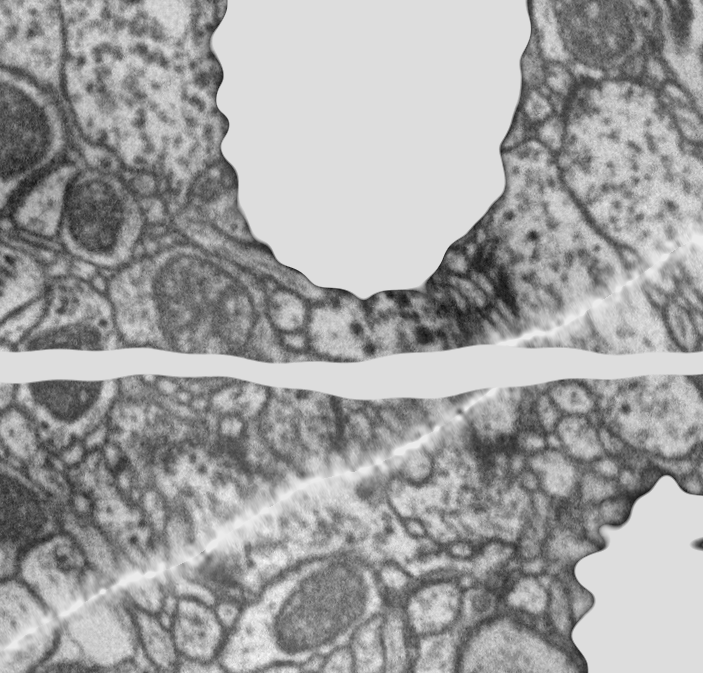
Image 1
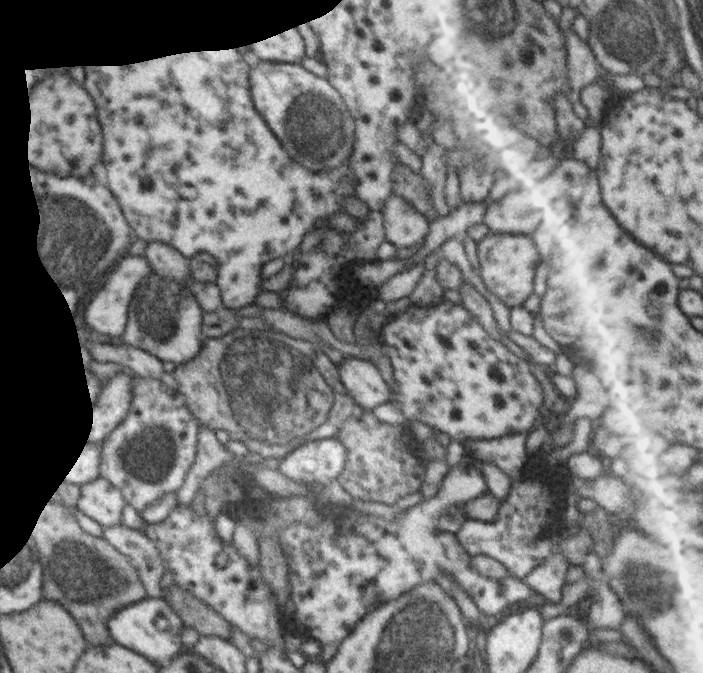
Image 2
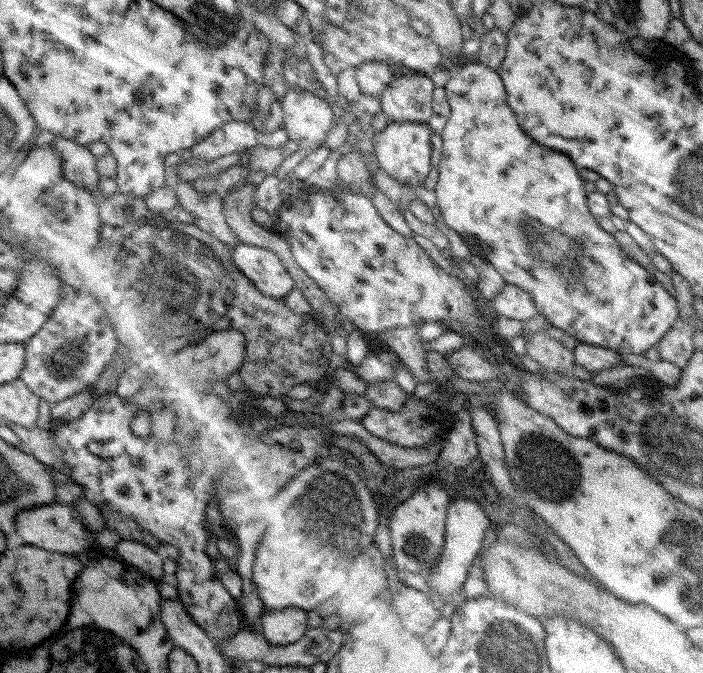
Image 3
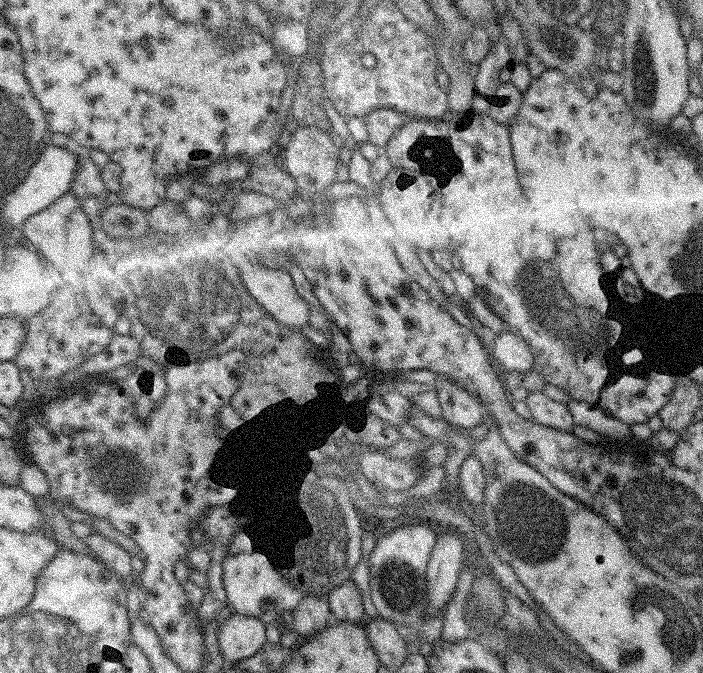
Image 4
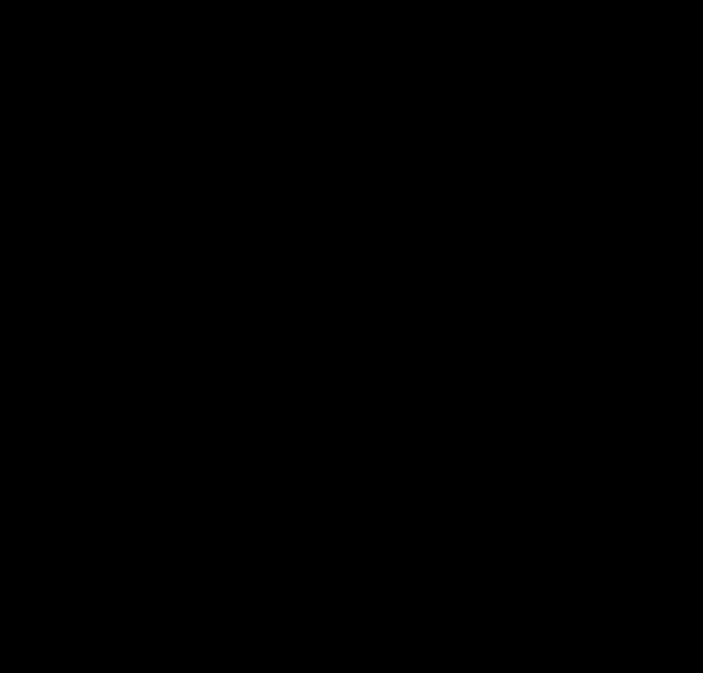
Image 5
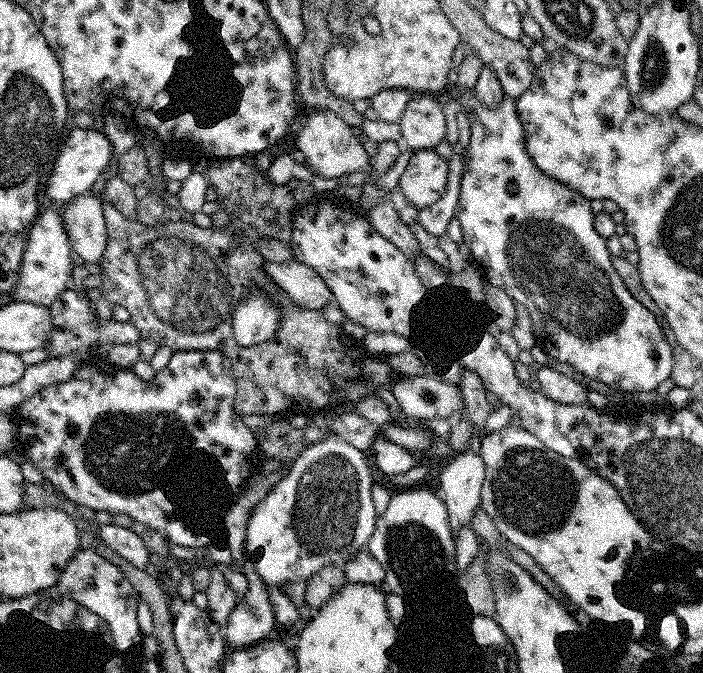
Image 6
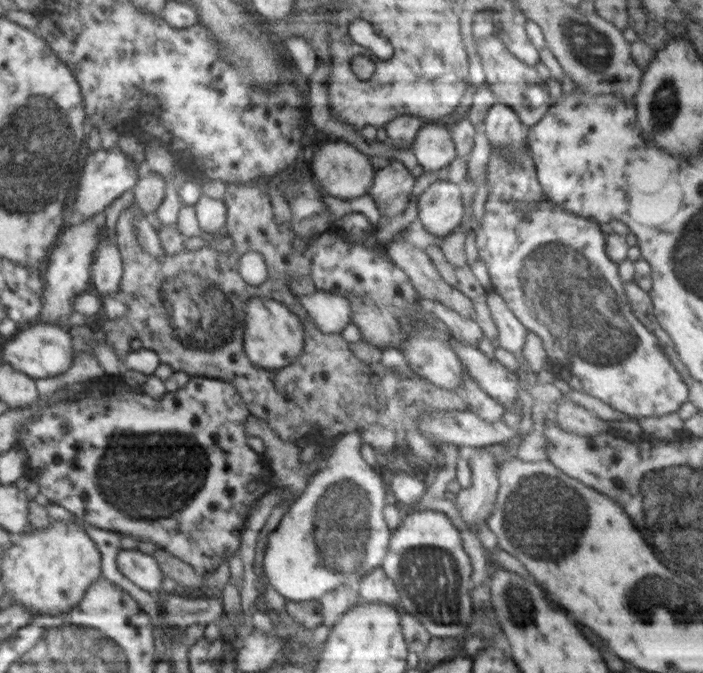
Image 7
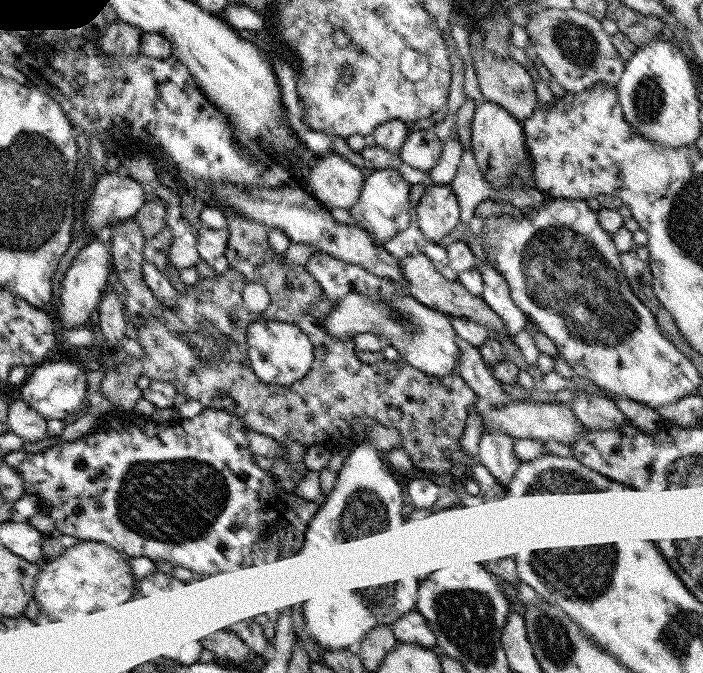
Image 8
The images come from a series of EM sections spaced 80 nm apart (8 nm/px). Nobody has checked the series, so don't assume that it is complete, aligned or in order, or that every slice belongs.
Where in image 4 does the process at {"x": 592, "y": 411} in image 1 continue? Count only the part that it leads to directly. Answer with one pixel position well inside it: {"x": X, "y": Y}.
{"x": 514, "y": 354}

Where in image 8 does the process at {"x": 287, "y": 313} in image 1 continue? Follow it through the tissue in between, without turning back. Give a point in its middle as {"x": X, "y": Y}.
{"x": 426, "y": 339}

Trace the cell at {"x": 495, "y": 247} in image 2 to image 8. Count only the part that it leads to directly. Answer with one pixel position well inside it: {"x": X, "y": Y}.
{"x": 438, "y": 212}

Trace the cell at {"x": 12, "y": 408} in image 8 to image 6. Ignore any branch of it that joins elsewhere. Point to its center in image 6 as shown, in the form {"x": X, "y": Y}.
{"x": 3, "y": 369}

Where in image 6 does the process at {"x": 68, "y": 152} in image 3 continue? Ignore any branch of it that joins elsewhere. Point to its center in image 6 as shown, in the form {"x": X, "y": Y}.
{"x": 121, "y": 194}

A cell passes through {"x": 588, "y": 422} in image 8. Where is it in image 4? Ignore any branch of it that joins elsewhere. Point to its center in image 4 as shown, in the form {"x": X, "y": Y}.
{"x": 548, "y": 412}

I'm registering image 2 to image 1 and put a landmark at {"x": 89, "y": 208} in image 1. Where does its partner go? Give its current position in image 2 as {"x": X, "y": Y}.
{"x": 149, "y": 300}

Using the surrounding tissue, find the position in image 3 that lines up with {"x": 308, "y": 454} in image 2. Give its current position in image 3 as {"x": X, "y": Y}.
{"x": 209, "y": 342}

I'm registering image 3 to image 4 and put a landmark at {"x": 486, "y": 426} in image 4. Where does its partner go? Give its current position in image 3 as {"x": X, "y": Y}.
{"x": 490, "y": 378}

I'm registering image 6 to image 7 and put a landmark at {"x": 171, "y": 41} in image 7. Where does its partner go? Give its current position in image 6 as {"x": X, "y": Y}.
{"x": 157, "y": 17}

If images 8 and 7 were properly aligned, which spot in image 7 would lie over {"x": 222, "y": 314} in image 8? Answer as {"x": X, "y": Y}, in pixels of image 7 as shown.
{"x": 219, "y": 288}

